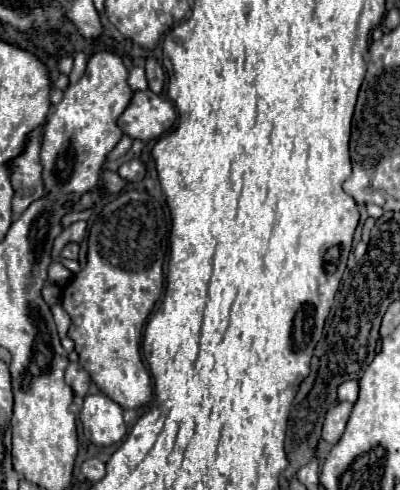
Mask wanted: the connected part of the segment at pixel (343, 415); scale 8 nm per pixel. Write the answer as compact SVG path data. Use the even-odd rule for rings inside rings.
M339 402L339 404L335 404L335 408L331 408L331 412L327 412L325 424L323 424L323 440L325 442L329 442L329 444L339 442L345 426L347 426L351 408L353 406L347 402Z

